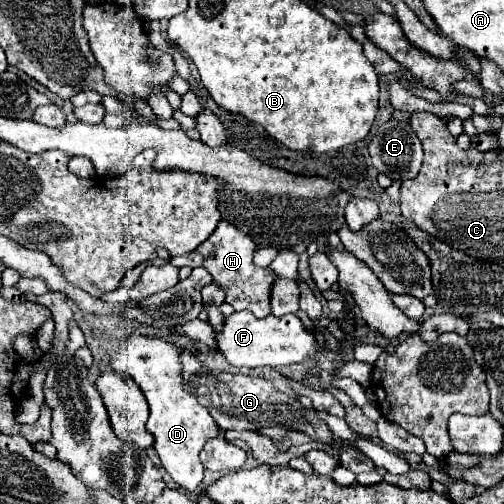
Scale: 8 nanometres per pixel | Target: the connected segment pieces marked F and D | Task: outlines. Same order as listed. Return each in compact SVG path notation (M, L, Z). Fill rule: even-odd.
M235 311L225 317L221 331L215 331L215 341L217 351L233 367L283 367L289 363L311 361L319 351L315 335L305 331L301 319L291 313L283 317L269 315L265 319L257 319L251 311Z
M121 331L117 333L119 333L117 335L119 347L111 349L111 369L137 381L149 403L151 413L147 421L147 431L155 439L153 447L161 459L163 469L177 485L181 485L187 491L195 491L201 485L205 471L205 467L199 461L199 451L203 449L205 439L217 435L219 427L215 419L209 415L209 411L201 407L199 401L183 389L183 379L179 373L181 353L173 343L161 337L143 337L143 335L135 335L133 341L129 339L129 335Z

